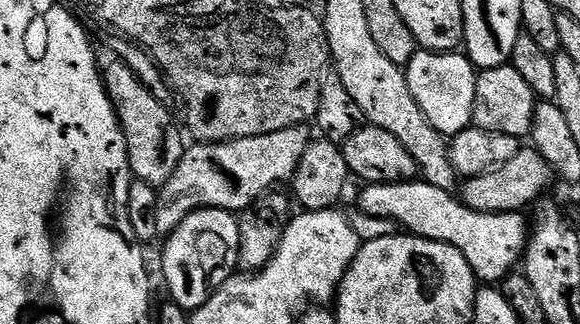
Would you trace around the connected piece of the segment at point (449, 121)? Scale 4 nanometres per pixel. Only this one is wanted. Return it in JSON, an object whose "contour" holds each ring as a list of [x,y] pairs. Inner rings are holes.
{"contour":[[[418,52],[407,67],[407,77],[411,96],[415,96],[415,104],[423,108],[423,116],[443,135],[452,136],[470,129],[473,121],[473,105],[475,104],[475,84],[478,71],[468,57],[461,52],[439,54],[436,52]]]}

